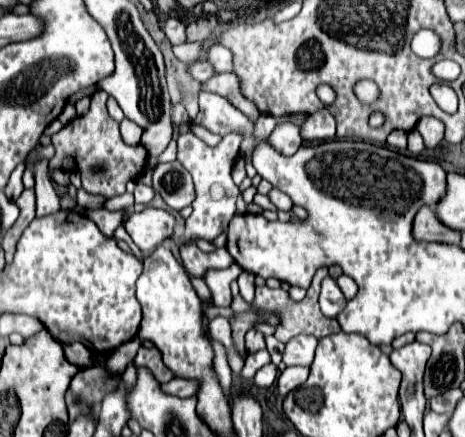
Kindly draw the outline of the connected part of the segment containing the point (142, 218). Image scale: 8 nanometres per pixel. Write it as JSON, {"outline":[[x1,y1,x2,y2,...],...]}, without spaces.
{"outline":[[146,207,140,213,130,213,124,227,142,253,152,253,174,235,174,217,168,211]]}

